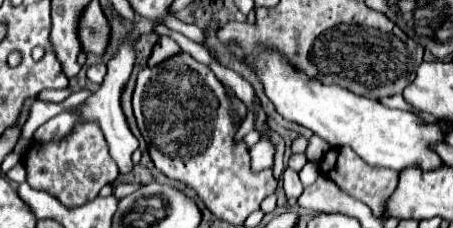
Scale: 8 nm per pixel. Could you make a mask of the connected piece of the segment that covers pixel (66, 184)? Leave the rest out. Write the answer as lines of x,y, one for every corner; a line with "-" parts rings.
77,123
77,127
59,141
33,141
23,155
27,169
27,183
33,189
47,191
65,207
79,207
89,199
95,199
103,185
113,183
119,175
117,163
109,155
107,141
97,123

